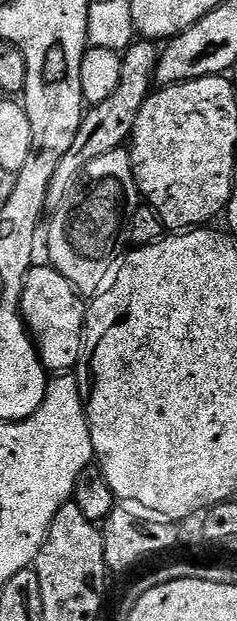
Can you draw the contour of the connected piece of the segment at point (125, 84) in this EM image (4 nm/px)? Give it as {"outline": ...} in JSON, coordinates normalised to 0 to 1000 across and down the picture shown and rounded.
{"outline":[[[578,63],[523,81],[502,140],[485,153],[468,153],[468,159],[388,171],[346,187],[316,230],[300,230],[300,243],[283,243],[283,250],[266,250],[249,261],[249,269],[232,269],[232,283],[215,287],[215,301],[198,308],[194,338],[236,340],[257,335],[274,316],[325,293],[325,285],[367,269],[367,262],[384,262],[384,256],[418,256],[418,250],[451,250],[451,243],[515,238],[557,222],[570,192],[586,192],[586,179],[654,137],[671,79],[646,72],[658,71],[641,64]]]}

